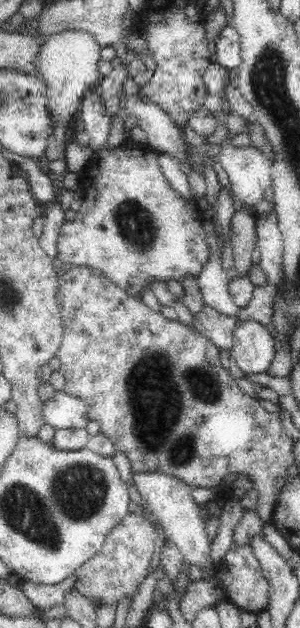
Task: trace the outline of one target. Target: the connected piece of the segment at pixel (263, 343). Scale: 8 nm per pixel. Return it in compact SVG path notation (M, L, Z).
M257 321L237 322L229 355L247 375L266 375L276 354L271 332Z

